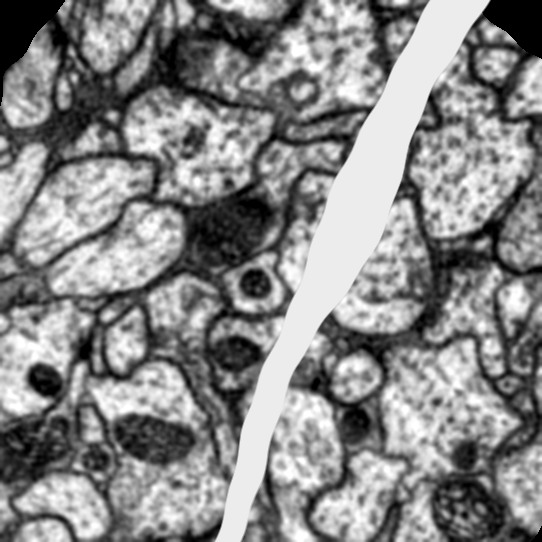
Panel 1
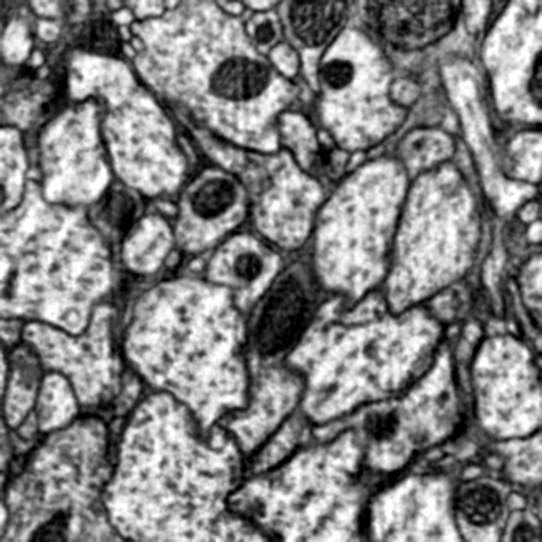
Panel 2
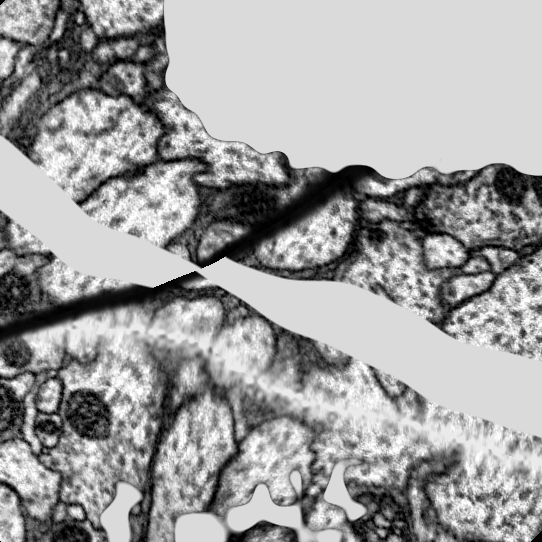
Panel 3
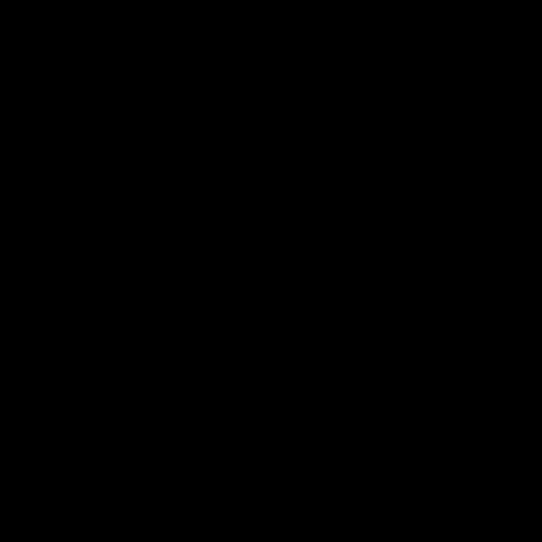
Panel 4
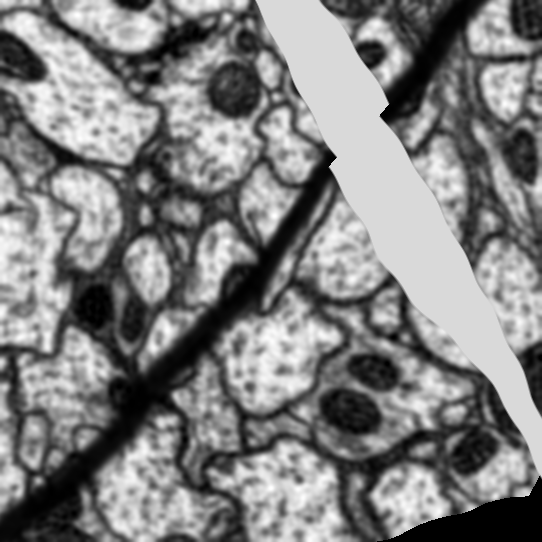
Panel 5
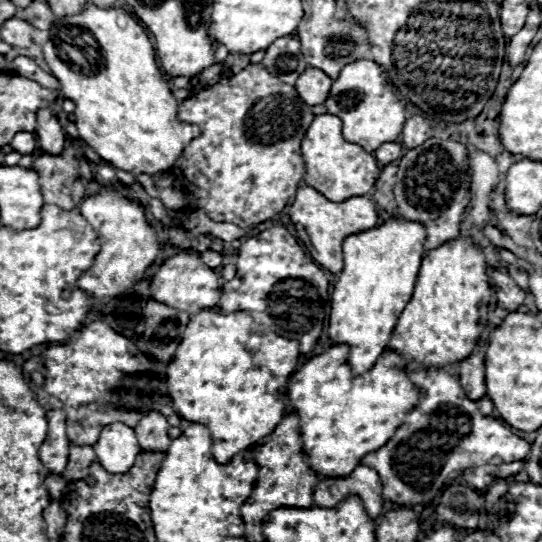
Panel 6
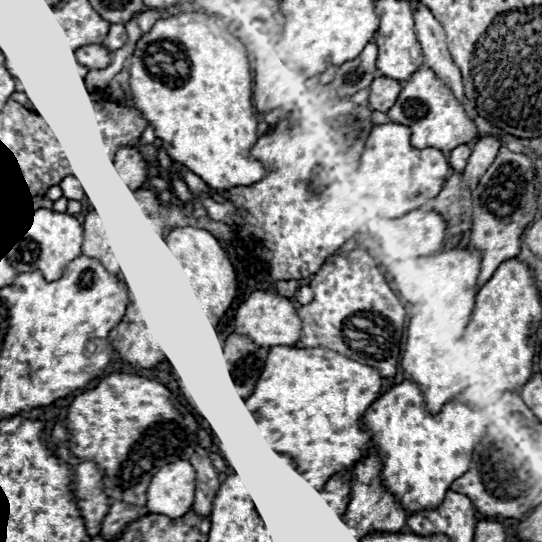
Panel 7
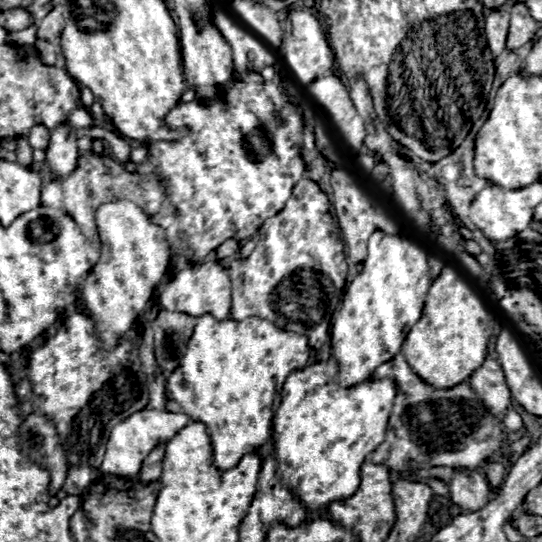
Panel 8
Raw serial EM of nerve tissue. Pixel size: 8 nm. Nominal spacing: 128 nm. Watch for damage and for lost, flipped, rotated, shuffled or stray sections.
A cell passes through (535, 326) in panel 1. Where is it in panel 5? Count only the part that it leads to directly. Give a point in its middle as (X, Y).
(34, 440)

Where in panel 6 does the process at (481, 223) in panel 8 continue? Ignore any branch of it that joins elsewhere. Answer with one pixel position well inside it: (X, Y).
(530, 186)

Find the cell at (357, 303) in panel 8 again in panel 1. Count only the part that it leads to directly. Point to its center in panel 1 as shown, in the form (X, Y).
(133, 253)

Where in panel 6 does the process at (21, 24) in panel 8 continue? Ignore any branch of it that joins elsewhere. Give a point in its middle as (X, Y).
(17, 33)

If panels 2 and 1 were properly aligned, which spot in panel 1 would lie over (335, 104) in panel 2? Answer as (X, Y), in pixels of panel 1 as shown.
(72, 352)

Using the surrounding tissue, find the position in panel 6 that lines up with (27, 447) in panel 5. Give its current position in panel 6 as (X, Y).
(51, 439)

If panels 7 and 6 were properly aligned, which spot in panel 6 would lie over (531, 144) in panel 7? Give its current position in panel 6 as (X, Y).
(455, 139)

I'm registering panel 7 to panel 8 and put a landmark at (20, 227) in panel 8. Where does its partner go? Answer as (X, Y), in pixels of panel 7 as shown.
(55, 280)

